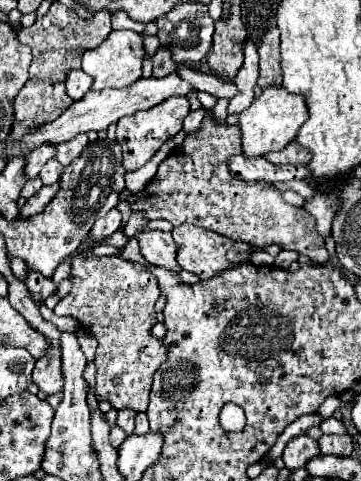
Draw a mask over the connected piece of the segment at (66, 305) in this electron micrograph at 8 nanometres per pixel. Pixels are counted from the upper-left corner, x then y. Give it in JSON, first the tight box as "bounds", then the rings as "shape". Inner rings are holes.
{"bounds":[54,256,166,410],"shape":[[[78,256],[72,264],[72,290],[58,302],[54,312],[58,316],[74,316],[86,330],[90,330],[98,340],[96,350],[96,398],[110,402],[114,408],[146,410],[150,398],[152,376],[166,358],[166,346],[160,338],[152,336],[152,326],[156,324],[154,302],[160,290],[156,278],[148,274],[140,264],[128,262],[120,256]]]}

